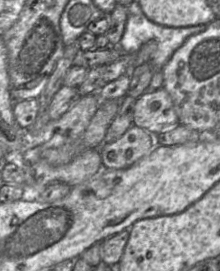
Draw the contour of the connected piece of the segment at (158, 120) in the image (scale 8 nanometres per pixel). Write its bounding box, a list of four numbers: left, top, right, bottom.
[133,87,178,134]

